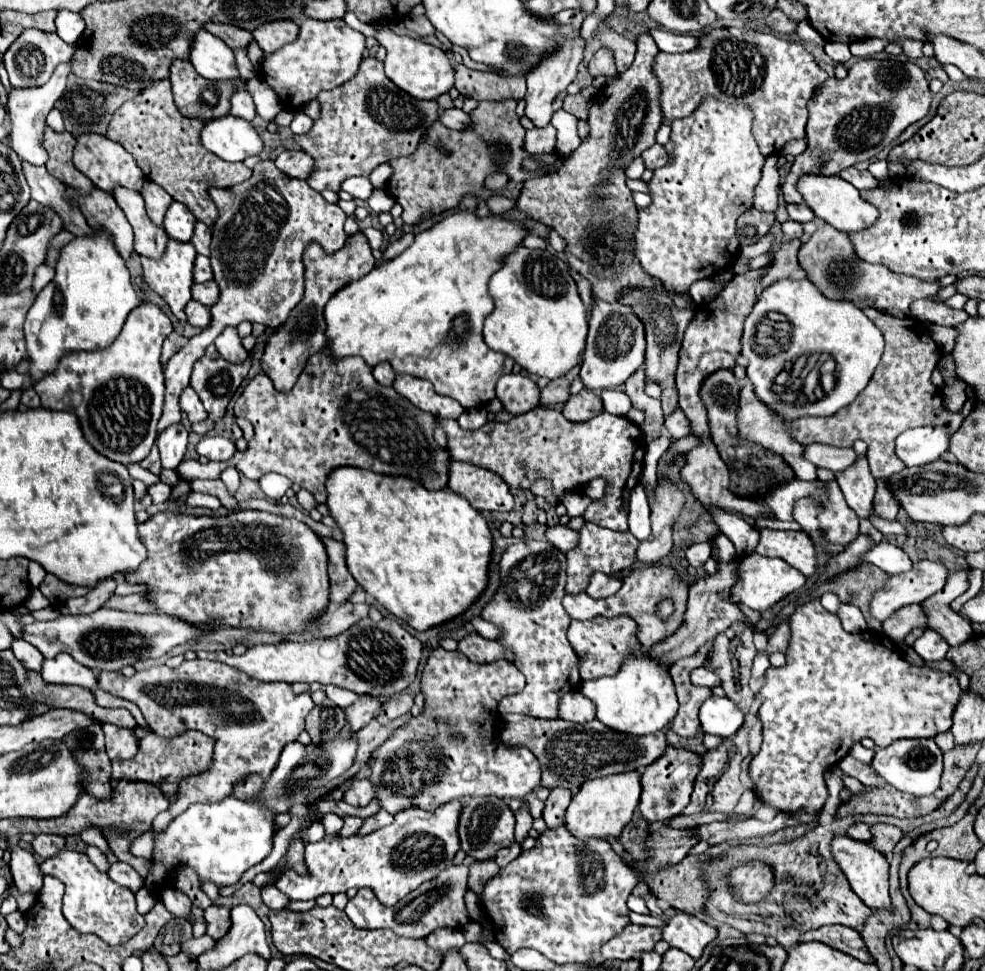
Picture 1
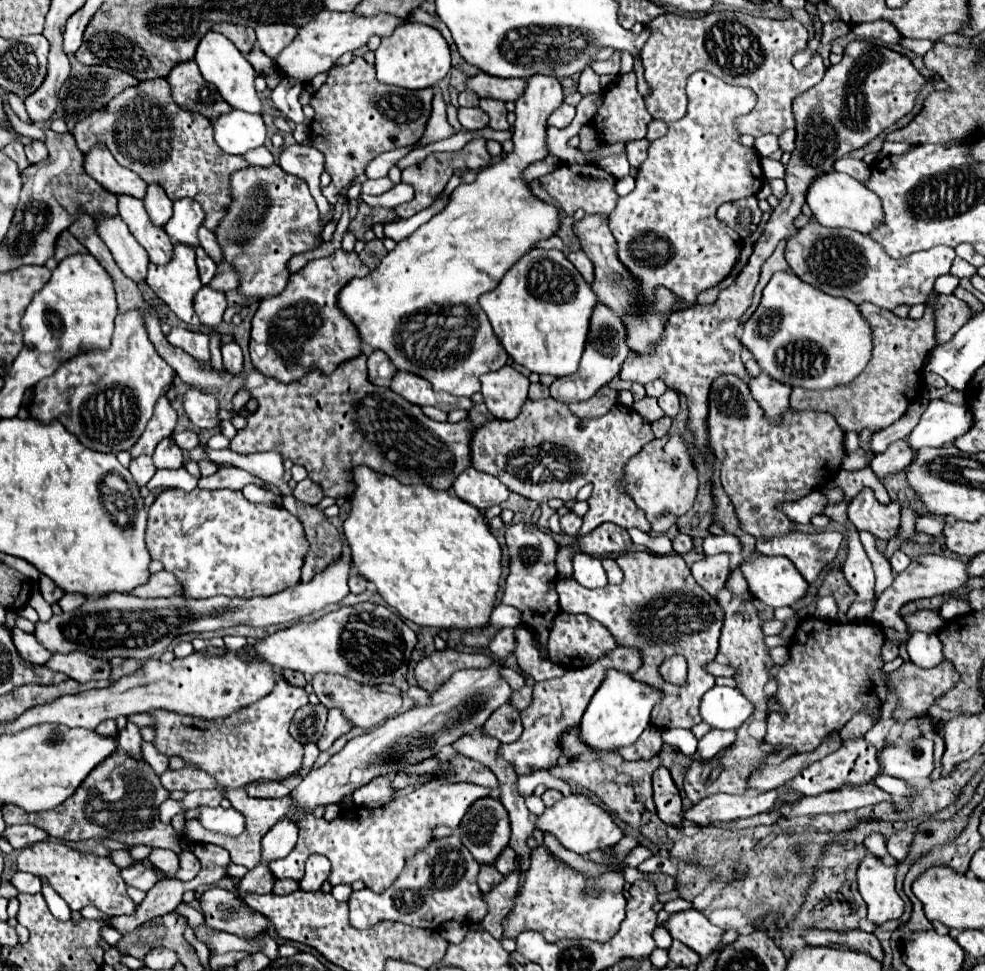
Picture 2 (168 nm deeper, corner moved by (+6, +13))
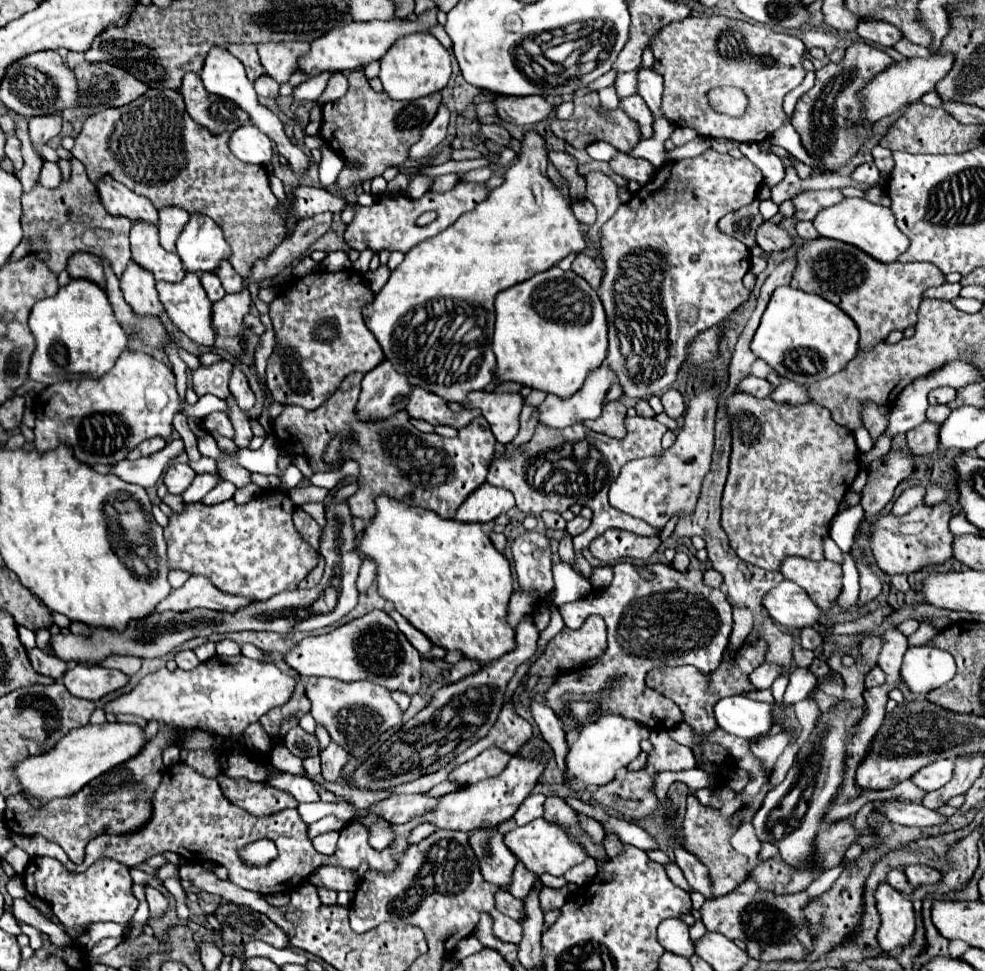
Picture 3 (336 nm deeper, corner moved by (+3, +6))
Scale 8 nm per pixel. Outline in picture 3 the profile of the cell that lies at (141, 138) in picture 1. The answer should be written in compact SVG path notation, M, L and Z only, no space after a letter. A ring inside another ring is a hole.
M148 89L130 105L88 117L72 155L84 163L92 183L102 173L110 173L134 193L148 197L156 209L174 205L212 217L230 245L232 267L248 277L254 261L266 257L284 239L286 225L274 211L278 199L270 191L268 171L238 161L228 149L228 135L212 135L192 121L178 91Z

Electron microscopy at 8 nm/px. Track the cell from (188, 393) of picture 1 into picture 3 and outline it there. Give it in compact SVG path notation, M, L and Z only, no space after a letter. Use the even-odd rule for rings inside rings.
M214 411L210 415L206 415L202 419L202 427L210 433L210 435L224 435L224 437L234 437L234 429L232 429L232 423L228 419L228 415L224 411Z

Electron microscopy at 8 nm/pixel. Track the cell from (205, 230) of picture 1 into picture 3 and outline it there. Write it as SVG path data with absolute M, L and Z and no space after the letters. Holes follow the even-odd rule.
M222 261L222 265L218 267L218 273L216 273L222 281L222 287L226 293L238 293L242 291L242 277L234 271L234 267L228 263L228 261Z

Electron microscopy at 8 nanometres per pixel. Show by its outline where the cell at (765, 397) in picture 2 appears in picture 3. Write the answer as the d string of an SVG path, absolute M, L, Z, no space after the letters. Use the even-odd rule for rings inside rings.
M788 379L780 381L780 385L770 393L770 399L774 399L776 403L788 403L788 405L802 405L810 401L806 387Z

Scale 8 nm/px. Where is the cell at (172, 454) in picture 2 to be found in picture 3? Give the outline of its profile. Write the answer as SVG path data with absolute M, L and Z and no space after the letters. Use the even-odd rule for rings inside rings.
M172 463L170 469L164 471L164 485L168 487L170 493L174 495L180 495L194 479L194 469L190 469L190 465L186 463Z

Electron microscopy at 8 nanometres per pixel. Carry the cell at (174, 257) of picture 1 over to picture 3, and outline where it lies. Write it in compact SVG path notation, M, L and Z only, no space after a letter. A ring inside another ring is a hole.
M188 271L178 283L156 281L156 291L168 317L184 335L188 335L198 345L214 345L214 331L210 327L212 301L206 297L196 273Z

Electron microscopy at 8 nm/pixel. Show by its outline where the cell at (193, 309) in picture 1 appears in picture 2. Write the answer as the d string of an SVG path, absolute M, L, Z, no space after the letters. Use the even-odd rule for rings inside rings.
M203 286L195 296L195 312L201 318L205 326L217 328L223 320L223 312L227 308L225 292L213 290L209 286Z

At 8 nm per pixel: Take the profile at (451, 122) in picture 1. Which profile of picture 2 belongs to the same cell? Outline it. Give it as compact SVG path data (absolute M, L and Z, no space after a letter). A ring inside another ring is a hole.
M459 108L459 122L467 130L479 130L489 126L489 116L481 108Z

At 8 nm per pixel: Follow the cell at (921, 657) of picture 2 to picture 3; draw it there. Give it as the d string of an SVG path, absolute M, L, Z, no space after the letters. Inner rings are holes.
M910 647L902 661L902 677L912 693L928 693L948 683L956 673L950 653L936 647Z

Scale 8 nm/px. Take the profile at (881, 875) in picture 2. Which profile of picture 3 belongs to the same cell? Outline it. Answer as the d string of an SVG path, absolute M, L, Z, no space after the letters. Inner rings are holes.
M888 883L878 885L874 899L880 915L880 929L878 929L880 947L886 953L902 949L904 945L910 943L916 929L912 903L904 893L898 893L898 889L894 889Z

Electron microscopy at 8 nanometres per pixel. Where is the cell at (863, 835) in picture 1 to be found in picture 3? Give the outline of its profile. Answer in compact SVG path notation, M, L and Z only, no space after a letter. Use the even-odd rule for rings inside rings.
M890 869L890 873L888 873L888 883L890 883L894 889L898 889L898 891L908 889L908 885L906 885L906 875L904 875L902 871L898 871L898 869Z

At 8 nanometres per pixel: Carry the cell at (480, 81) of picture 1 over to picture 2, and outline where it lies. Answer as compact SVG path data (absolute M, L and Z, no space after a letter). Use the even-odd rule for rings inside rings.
M477 74L469 78L469 90L475 90L479 98L493 98L501 102L515 102L527 88L527 80L519 78L491 78L489 74Z

